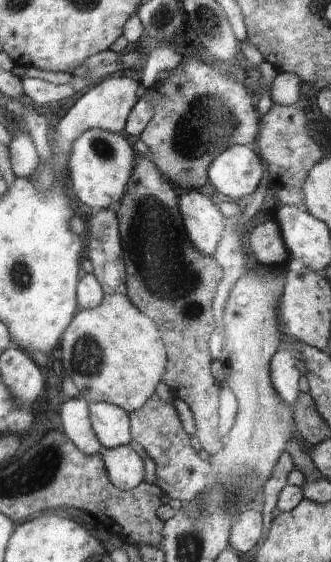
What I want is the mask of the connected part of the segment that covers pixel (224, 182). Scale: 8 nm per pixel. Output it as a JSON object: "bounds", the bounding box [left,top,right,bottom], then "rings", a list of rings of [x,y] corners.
{"bounds":[209,145,262,203],"rings":[[[234,145],[213,160],[209,181],[218,192],[236,203],[256,192],[262,172],[262,162],[250,146]]]}

